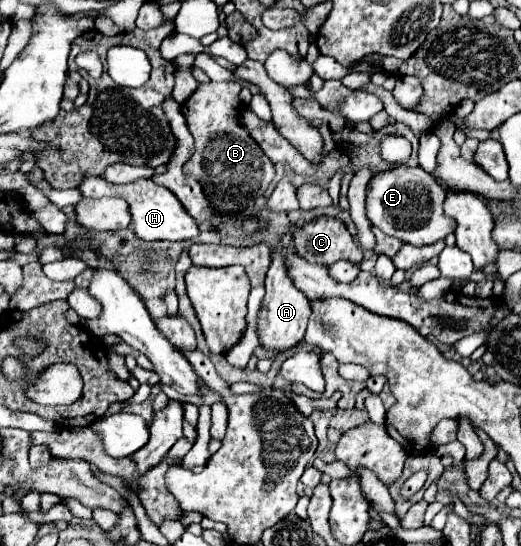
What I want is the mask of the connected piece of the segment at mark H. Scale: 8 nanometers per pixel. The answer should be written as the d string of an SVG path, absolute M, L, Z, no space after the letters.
M88 177L82 181L80 191L84 197L94 197L94 199L122 197L124 201L128 201L130 213L132 213L132 227L136 235L140 235L140 239L144 241L160 241L160 239L182 241L182 239L194 239L200 233L198 223L188 215L188 211L178 201L178 197L170 189L156 185L152 179L138 179L128 185L114 185L114 183L108 183L104 177Z

